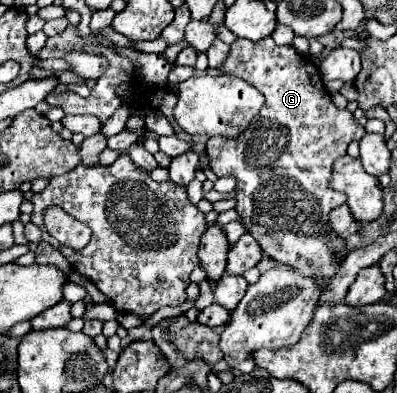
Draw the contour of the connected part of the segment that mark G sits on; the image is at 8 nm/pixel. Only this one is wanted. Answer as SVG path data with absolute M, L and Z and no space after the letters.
M237 38L231 44L227 60L219 66L219 72L239 76L245 82L253 84L265 96L265 104L259 110L257 118L237 138L213 136L207 142L211 170L217 176L233 176L237 180L235 210L241 216L247 232L259 242L261 250L273 260L299 270L303 276L313 278L321 286L327 286L329 280L337 274L343 258L347 256L345 240L337 236L329 226L329 212L347 200L343 192L335 192L329 188L331 164L339 156L345 156L349 142L361 140L365 136L365 130L353 120L353 114L349 110L335 108L331 96L323 86L317 66L297 54L293 46L277 46L273 38L263 38L259 42Z

